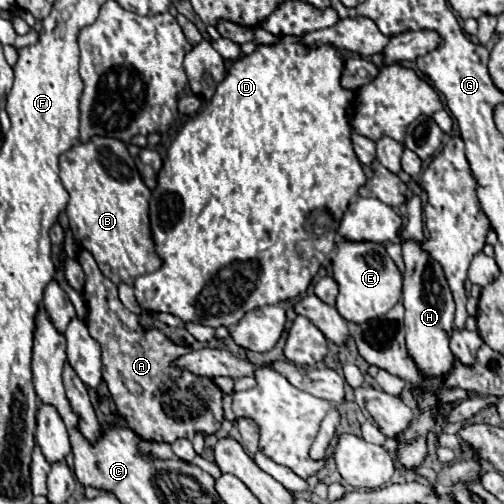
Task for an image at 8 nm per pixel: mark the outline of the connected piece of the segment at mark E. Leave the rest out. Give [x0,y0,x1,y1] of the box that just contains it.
[332,238,402,324]

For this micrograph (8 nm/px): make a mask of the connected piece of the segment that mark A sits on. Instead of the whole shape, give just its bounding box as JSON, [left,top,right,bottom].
[78,250,224,444]

